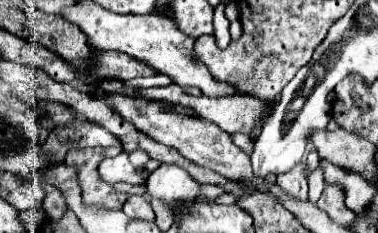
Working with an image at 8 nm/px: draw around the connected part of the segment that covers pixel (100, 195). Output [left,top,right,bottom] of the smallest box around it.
[65,147,127,209]

